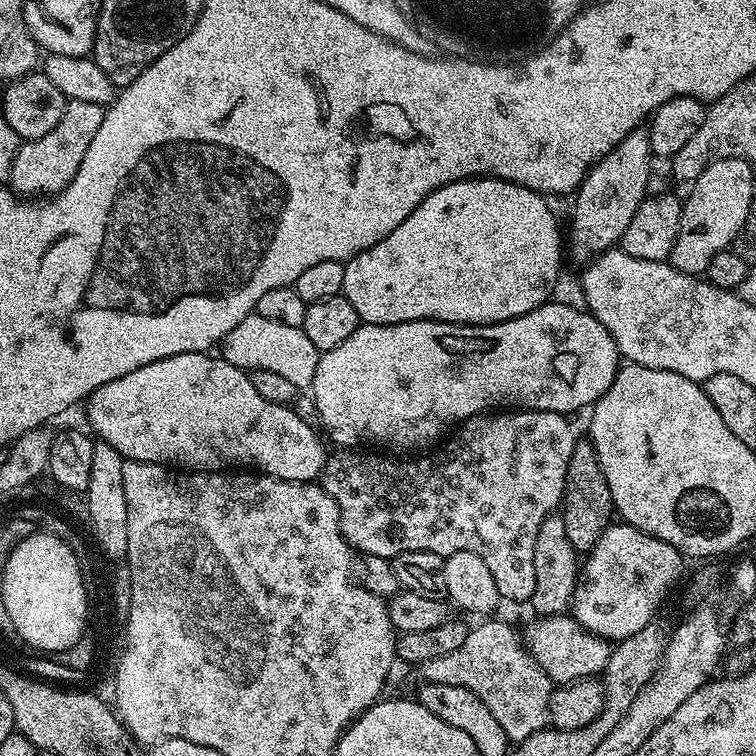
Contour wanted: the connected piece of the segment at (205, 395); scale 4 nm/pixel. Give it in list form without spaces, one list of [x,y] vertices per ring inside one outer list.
[[[187,352],[138,366],[138,370],[130,370],[130,374],[114,378],[114,382],[106,382],[106,386],[98,386],[98,390],[88,397],[86,407],[87,427],[103,443],[114,446],[125,460],[171,465],[177,470],[198,472],[239,466],[279,480],[305,482],[315,481],[324,470],[325,441],[319,440],[318,432],[306,426],[289,405],[266,402],[266,398],[254,390],[252,377],[245,369],[230,366],[230,362],[216,354]]]

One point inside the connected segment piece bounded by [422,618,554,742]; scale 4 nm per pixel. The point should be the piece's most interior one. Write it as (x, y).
(494, 661)

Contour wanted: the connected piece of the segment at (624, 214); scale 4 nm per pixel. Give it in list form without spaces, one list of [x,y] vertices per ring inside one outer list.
[[[647,131],[631,132],[610,154],[603,156],[588,171],[586,178],[574,193],[576,205],[572,208],[572,233],[566,240],[572,243],[572,256],[581,262],[587,262],[619,245],[626,226],[630,226],[634,214],[644,197],[649,195],[648,179],[652,176],[654,157]]]

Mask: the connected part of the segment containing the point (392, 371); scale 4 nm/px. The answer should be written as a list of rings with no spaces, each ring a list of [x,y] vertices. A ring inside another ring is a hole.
[[[549,302],[530,310],[530,314],[522,314],[518,318],[510,318],[506,322],[497,324],[443,324],[437,320],[415,320],[414,322],[402,322],[401,324],[365,324],[360,327],[342,342],[342,346],[334,346],[334,350],[322,352],[318,362],[318,370],[314,370],[310,395],[318,406],[321,414],[323,431],[328,431],[327,439],[333,440],[336,446],[360,446],[363,440],[373,440],[376,444],[385,444],[388,448],[401,448],[401,453],[408,454],[411,448],[416,450],[428,450],[436,439],[441,439],[440,431],[444,424],[459,425],[468,420],[471,416],[479,416],[489,410],[527,410],[530,412],[558,412],[561,414],[573,414],[579,408],[591,409],[596,401],[610,390],[617,372],[622,367],[620,347],[610,338],[606,326],[598,322],[592,313],[583,307],[571,308],[568,304],[555,304]]]

